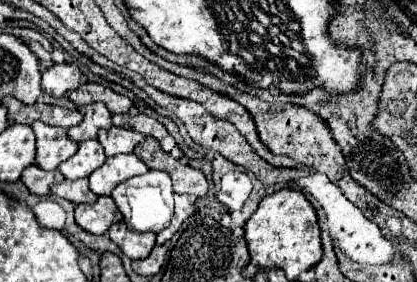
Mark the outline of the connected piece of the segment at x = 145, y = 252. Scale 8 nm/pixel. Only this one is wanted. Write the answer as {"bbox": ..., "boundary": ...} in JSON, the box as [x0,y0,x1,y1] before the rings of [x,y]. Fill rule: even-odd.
{"bbox":[108,223,156,259],"boundary":[[[114,223],[108,229],[108,237],[130,257],[130,259],[144,259],[150,255],[152,247],[156,245],[154,233],[134,233],[124,223]]]}

